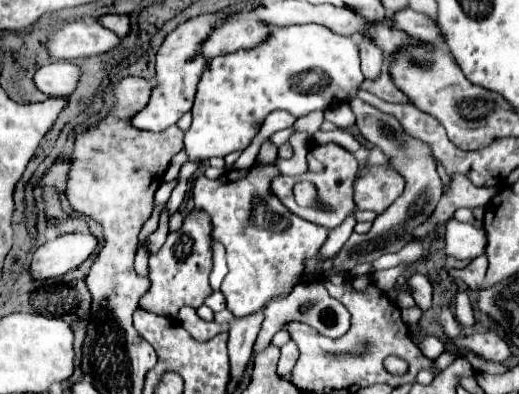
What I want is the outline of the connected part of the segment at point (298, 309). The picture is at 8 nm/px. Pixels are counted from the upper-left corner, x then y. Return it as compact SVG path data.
M325 275L319 277L319 279L315 279L315 281L309 281L309 283L299 283L291 291L289 297L279 299L279 301L273 301L273 303L269 303L269 307L265 307L265 321L263 321L261 331L259 331L259 335L255 339L255 345L253 345L253 357L259 355L263 349L269 347L273 335L281 329L281 323L287 323L289 319L303 321L303 323L311 325L313 329L317 329L321 335L331 337L331 339L337 339L337 337L345 335L349 331L351 315L349 315L349 311L337 299L329 297L329 293L325 291L325 287L321 285L323 279L325 279Z

